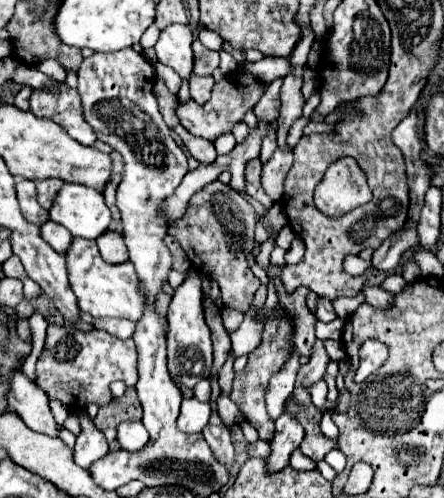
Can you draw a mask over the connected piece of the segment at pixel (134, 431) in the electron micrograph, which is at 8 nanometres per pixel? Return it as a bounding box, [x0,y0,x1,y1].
[118,422,148,452]

